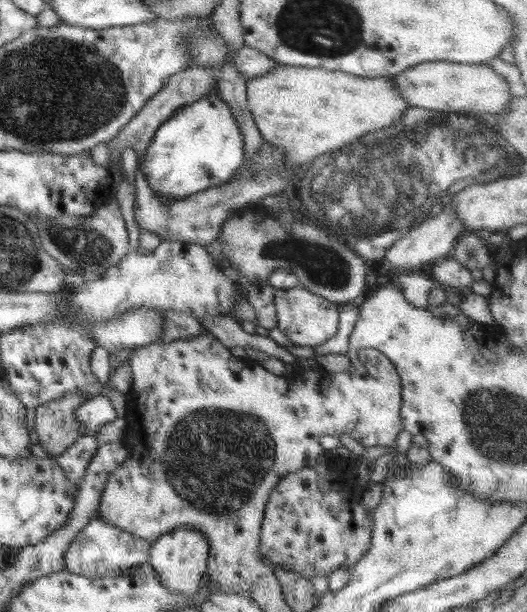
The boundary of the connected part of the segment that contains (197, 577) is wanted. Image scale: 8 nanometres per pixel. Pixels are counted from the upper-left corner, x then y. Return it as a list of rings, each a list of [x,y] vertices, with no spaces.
[[[190,527],[177,528],[152,543],[148,563],[155,568],[162,585],[171,592],[197,594],[208,568],[209,545],[202,532]]]

